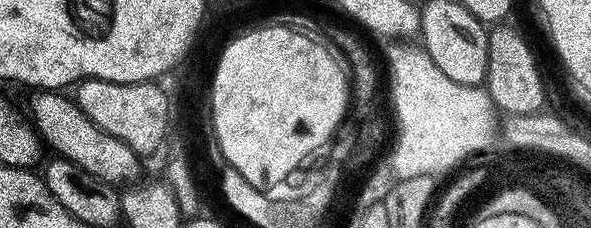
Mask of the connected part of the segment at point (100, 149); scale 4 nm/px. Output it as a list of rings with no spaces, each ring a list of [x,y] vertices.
[[[35,90],[30,99],[28,118],[34,125],[43,144],[54,150],[53,154],[72,160],[80,169],[92,173],[100,181],[111,185],[130,185],[139,178],[143,160],[124,141],[100,129],[78,107],[73,98],[65,99],[58,91]]]

